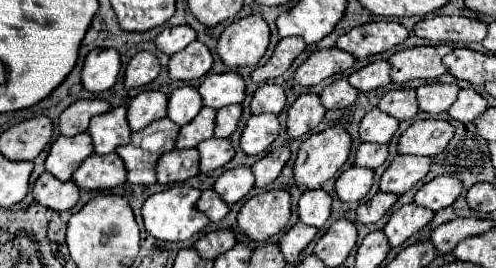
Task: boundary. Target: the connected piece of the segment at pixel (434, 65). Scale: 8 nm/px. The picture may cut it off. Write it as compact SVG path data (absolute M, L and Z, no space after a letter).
M416 46L394 52L388 62L392 64L392 82L410 82L410 80L434 80L446 72L440 62L440 50L436 46Z

